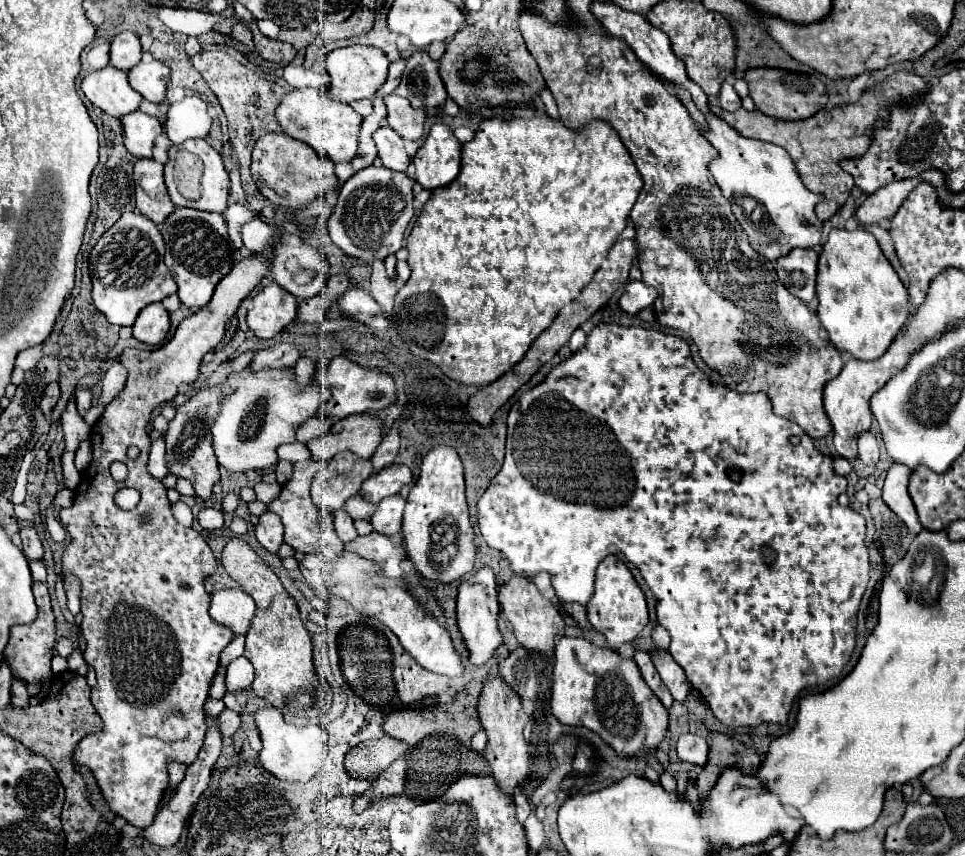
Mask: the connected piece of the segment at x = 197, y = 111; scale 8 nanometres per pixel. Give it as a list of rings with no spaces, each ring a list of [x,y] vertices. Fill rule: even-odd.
[[[197,95],[173,103],[167,111],[165,133],[175,145],[181,145],[185,139],[191,137],[207,137],[209,127],[211,117],[207,115],[207,103]]]

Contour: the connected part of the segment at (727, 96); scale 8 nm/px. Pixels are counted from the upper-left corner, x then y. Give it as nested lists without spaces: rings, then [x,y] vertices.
[[[723,83],[721,85],[719,107],[725,109],[725,111],[737,111],[741,107],[741,97],[735,93],[735,89],[729,83]]]

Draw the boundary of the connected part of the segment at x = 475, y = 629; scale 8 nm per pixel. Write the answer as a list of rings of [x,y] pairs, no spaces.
[[[483,565],[475,575],[459,583],[457,595],[457,623],[463,633],[465,645],[471,653],[473,665],[487,663],[495,649],[501,647],[501,633],[497,631],[497,617],[499,617],[499,603],[497,603],[497,581],[495,573],[489,565]]]

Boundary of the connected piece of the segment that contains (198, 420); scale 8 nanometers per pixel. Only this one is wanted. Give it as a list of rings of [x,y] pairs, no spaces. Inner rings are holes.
[[[219,383],[213,389],[201,389],[185,405],[177,407],[177,415],[169,423],[169,431],[165,435],[169,471],[177,477],[185,477],[193,481],[195,495],[199,495],[205,501],[211,497],[211,489],[219,481],[219,469],[217,469],[219,463],[211,447],[209,427],[211,427],[211,421],[215,419],[215,413],[219,413],[219,397],[223,397],[223,393],[227,393],[225,383]]]

